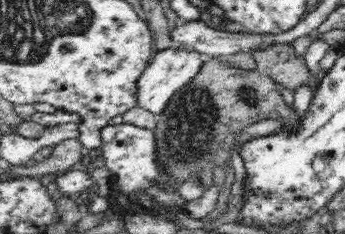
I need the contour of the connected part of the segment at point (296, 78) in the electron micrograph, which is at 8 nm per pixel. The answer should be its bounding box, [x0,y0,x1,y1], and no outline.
[251,44,317,94]

